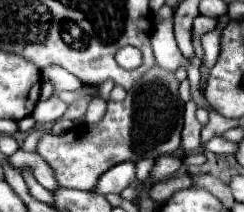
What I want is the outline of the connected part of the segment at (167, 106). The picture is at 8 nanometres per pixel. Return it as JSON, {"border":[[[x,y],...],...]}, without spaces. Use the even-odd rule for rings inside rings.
{"border":[[[156,65],[140,79],[138,87],[128,91],[122,103],[108,103],[108,111],[100,123],[72,127],[62,135],[44,133],[38,141],[36,153],[40,153],[52,167],[54,177],[62,187],[92,191],[98,177],[122,161],[172,155],[180,147],[182,115],[184,101],[180,101],[174,73]],[[74,133],[80,133],[80,137],[74,137]]]}

